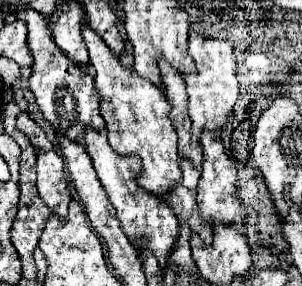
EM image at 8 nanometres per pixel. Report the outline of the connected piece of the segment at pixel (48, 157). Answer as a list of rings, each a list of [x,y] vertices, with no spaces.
[[[39,151],[37,155],[37,189],[43,203],[61,219],[67,219],[71,201],[69,181],[65,177],[63,157],[55,151]]]

